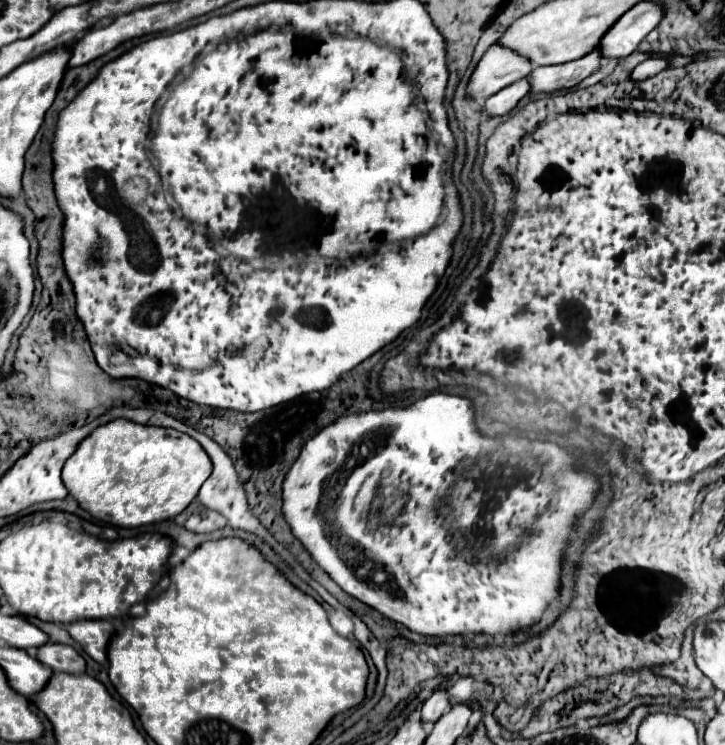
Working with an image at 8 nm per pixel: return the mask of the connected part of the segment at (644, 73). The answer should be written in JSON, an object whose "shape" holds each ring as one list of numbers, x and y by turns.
{"shape":[[648,57,644,63,640,63,634,73,632,73,632,79,648,79,648,77,654,77,658,75,660,71,664,71,668,67,668,57]]}

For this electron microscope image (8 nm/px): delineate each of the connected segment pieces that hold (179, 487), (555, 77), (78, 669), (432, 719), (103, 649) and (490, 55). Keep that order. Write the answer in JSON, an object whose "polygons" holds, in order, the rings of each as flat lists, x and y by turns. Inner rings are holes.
{"polygons":[[[116,419,96,427,62,469,62,481,94,519,116,527,142,527,180,515,208,479,212,463,188,435]],[[594,47,594,53,588,53,586,57,578,61,568,61,566,65,548,65,548,67,534,67,530,77,532,91,536,93,554,93,562,89,576,87,580,81,590,77,600,69,602,53,598,53,598,47]],[[46,643,38,649,38,661,42,661,52,671,64,671,72,675,80,675,86,669,82,655,70,647,60,643]],[[446,689,436,691,436,693,422,705,422,721,424,721,424,725,436,723,448,709,450,709,450,705,448,705,448,691,446,691]],[[76,621,70,625,68,633,82,649,100,665,108,665,108,645,114,635,114,625,110,621]],[[492,45,470,79,468,93,474,99,486,99,498,93,502,87,526,77,534,65,520,53,504,49,504,45]]]}

